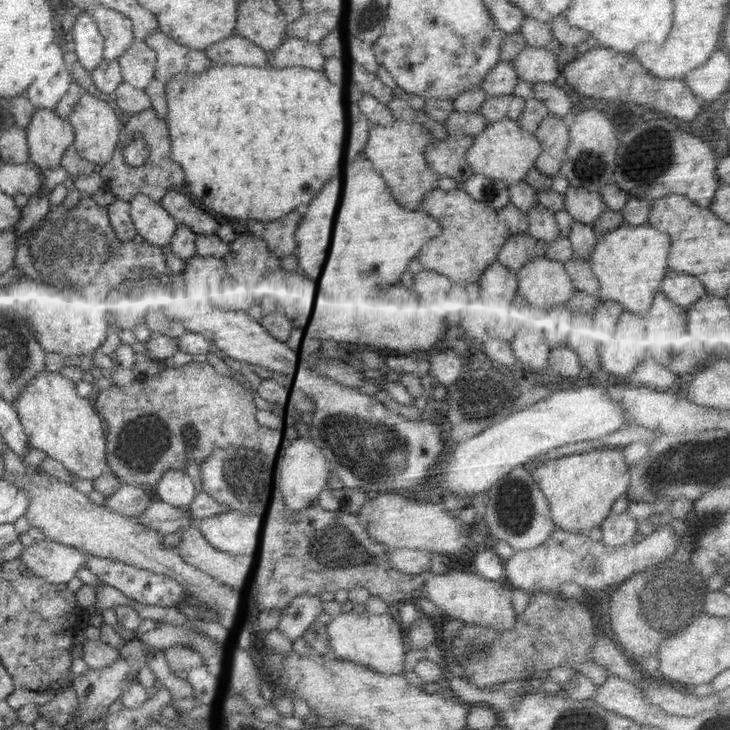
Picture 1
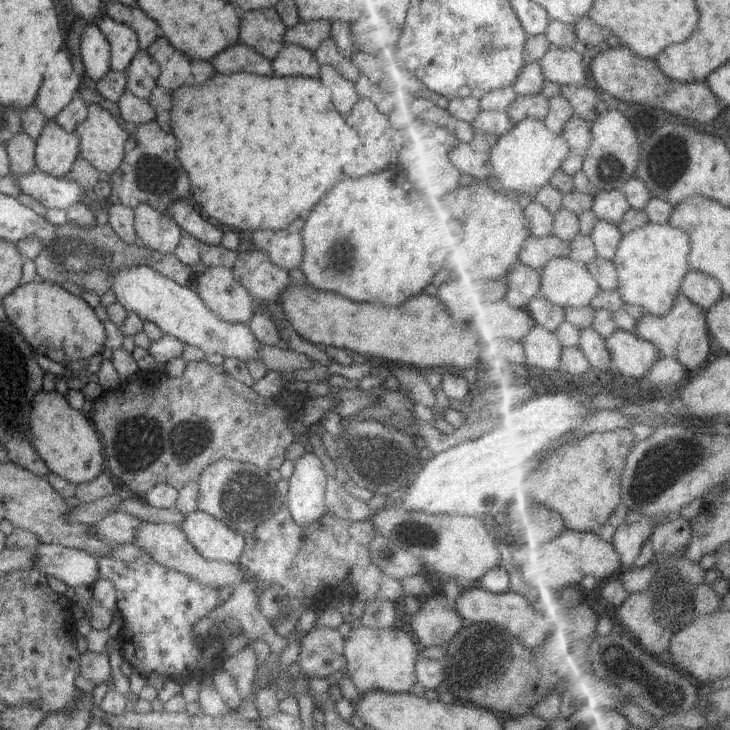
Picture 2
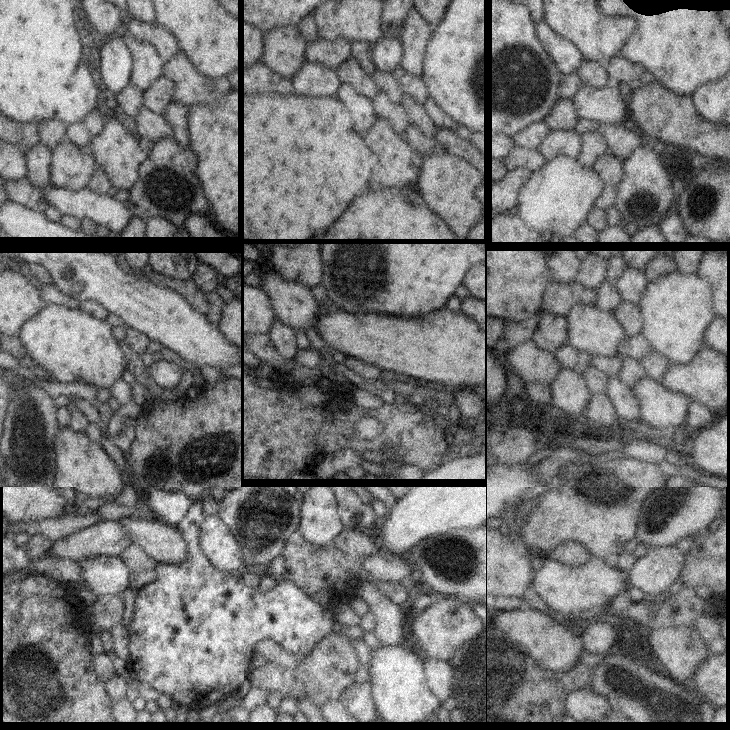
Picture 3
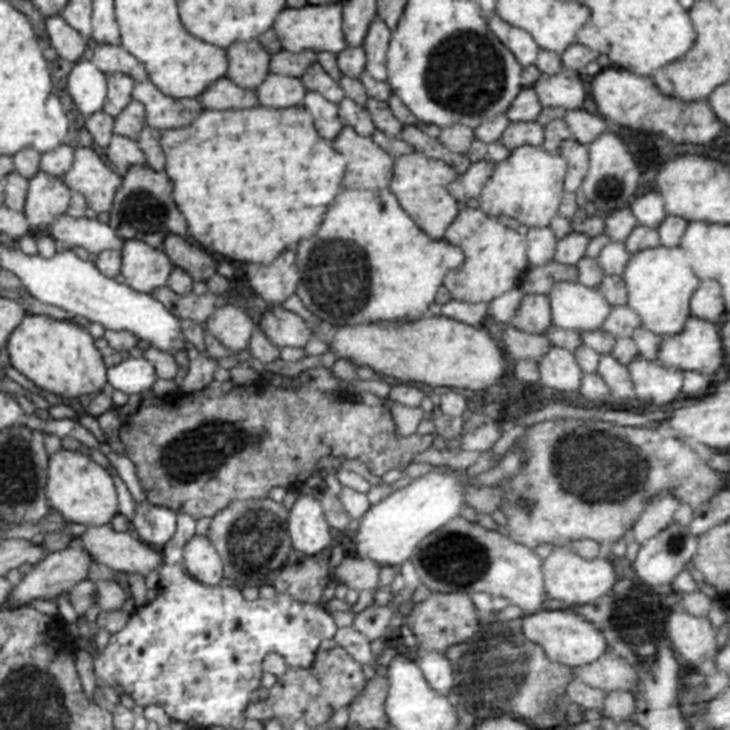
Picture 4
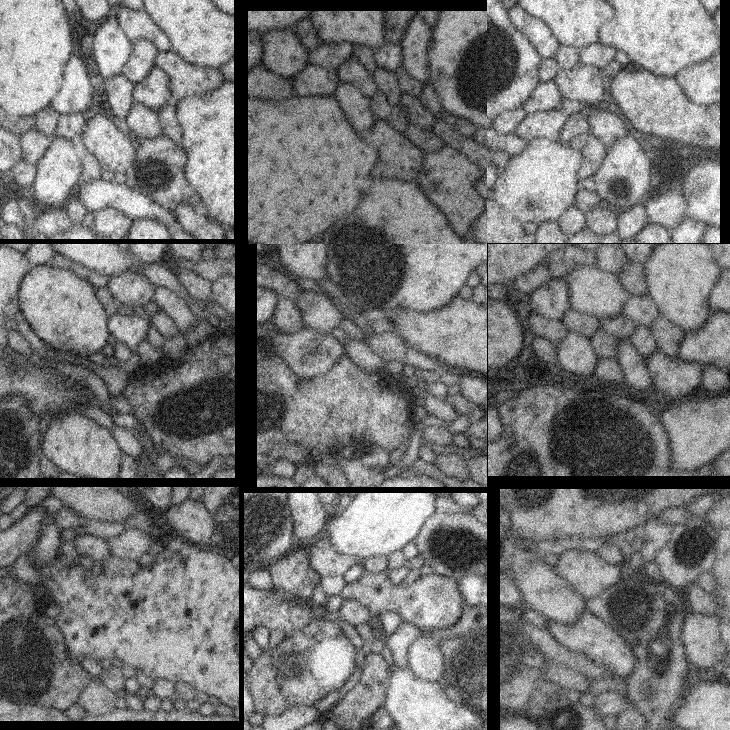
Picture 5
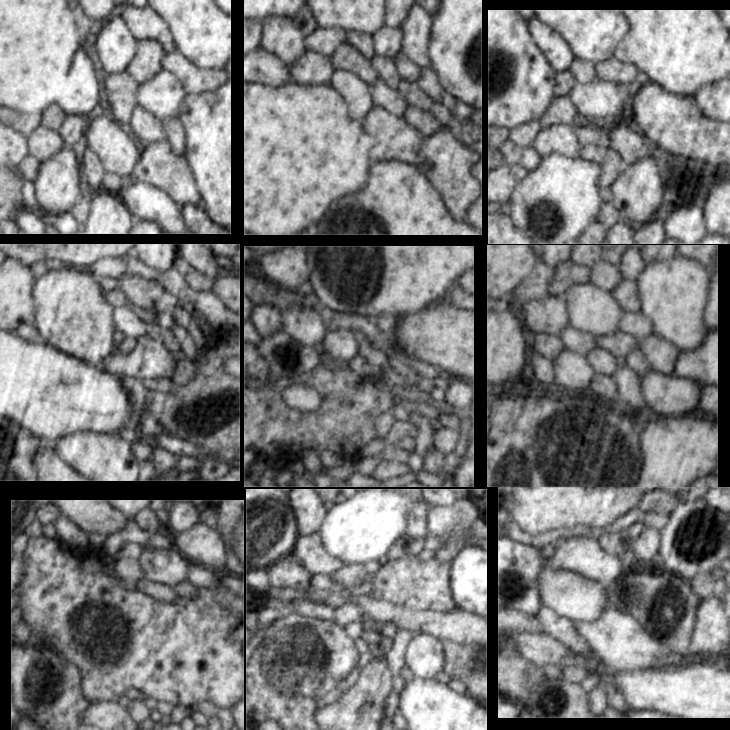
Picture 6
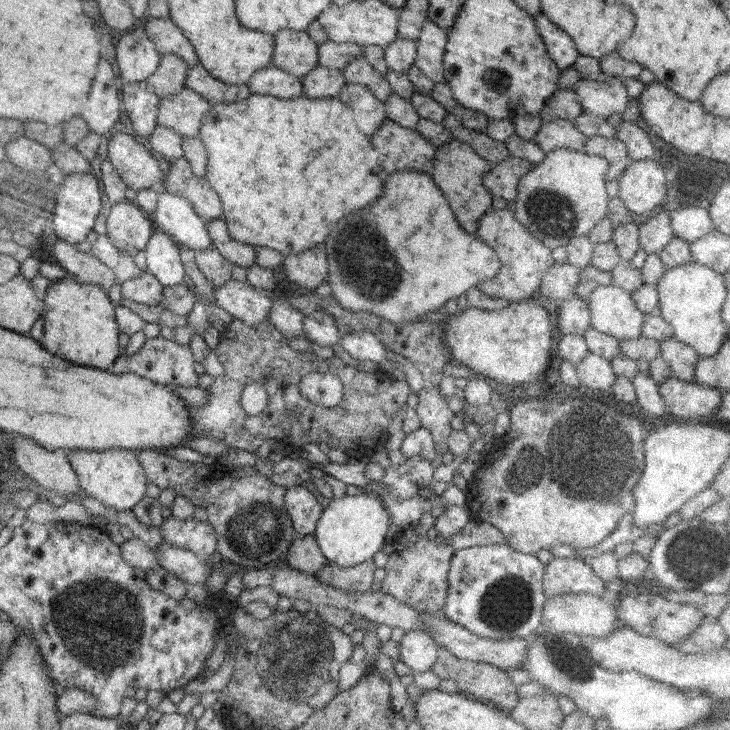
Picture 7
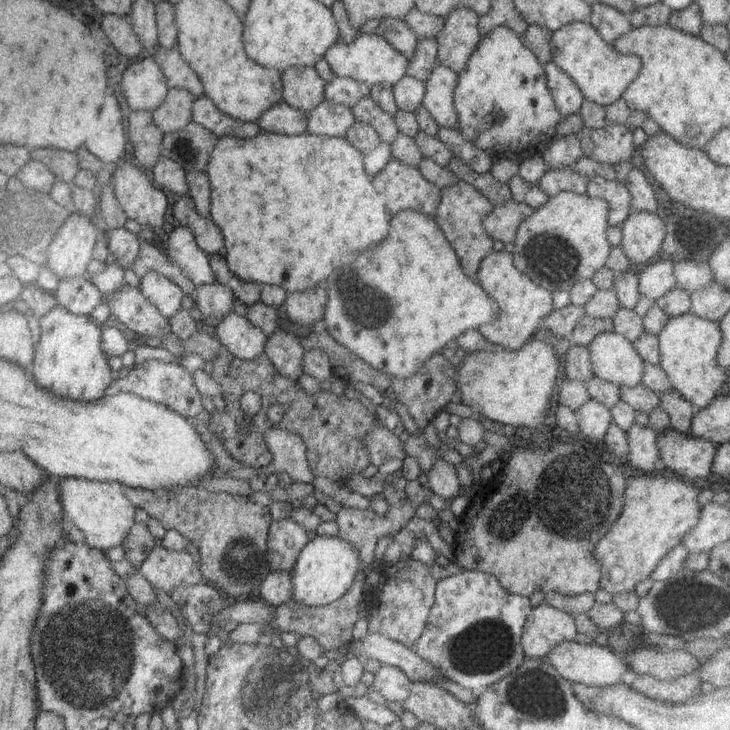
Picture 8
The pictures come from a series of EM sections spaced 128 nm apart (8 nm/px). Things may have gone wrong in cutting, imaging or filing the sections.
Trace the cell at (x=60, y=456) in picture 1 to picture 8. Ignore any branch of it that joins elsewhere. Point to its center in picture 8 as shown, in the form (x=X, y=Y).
(x=105, y=514)

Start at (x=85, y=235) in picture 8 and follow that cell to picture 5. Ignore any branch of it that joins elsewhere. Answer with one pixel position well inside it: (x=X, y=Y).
(x=57, y=177)

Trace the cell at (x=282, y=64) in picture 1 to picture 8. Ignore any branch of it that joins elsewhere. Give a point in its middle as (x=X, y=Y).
(x=329, y=120)

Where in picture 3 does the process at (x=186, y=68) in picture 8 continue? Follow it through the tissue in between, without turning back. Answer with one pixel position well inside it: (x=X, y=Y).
(x=166, y=44)

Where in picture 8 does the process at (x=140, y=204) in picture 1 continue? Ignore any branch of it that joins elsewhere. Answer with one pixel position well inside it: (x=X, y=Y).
(x=164, y=294)

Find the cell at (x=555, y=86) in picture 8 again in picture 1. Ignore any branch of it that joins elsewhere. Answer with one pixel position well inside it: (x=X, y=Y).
(x=508, y=17)

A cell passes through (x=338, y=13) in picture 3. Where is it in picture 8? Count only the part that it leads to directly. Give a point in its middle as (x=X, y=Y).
(x=368, y=58)

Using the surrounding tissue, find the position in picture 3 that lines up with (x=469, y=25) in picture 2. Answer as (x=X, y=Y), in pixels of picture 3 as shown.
(x=496, y=56)

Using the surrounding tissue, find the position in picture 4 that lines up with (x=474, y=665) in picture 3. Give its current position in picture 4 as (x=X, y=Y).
(x=473, y=662)

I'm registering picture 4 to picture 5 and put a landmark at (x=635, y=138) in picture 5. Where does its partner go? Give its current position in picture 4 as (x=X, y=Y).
(x=625, y=144)

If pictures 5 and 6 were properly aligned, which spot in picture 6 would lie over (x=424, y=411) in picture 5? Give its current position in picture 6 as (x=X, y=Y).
(x=398, y=414)

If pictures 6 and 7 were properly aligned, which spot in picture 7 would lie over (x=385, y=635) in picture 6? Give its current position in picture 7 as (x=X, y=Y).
(x=383, y=634)

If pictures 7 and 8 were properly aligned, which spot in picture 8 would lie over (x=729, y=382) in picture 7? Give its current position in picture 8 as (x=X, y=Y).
(x=717, y=428)

